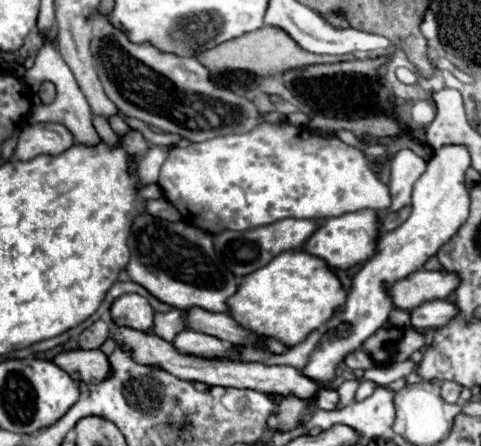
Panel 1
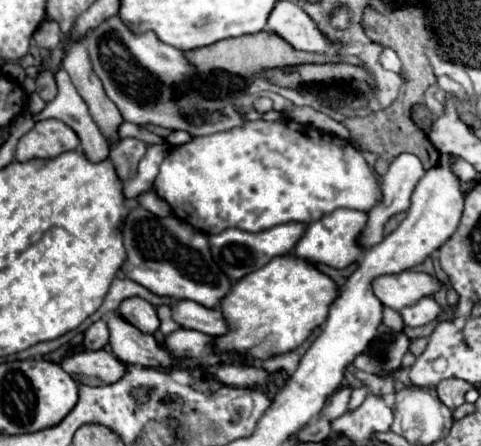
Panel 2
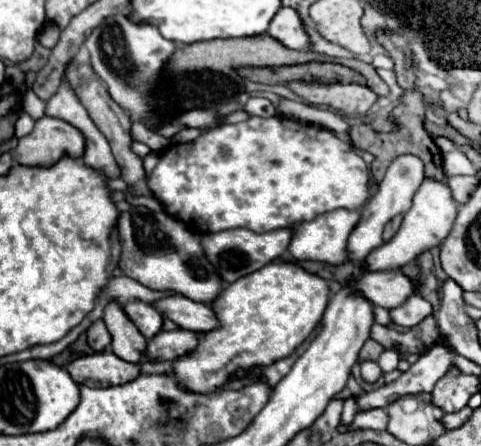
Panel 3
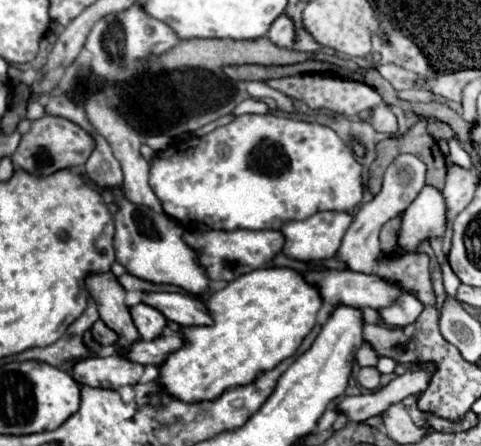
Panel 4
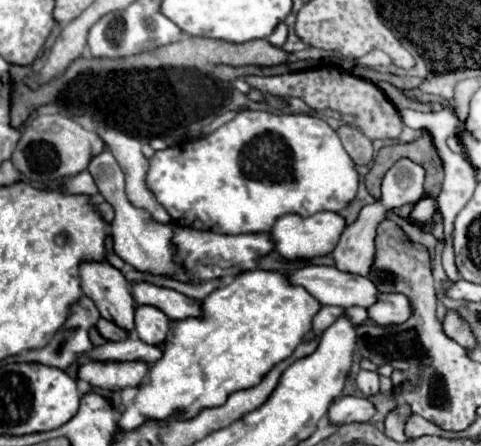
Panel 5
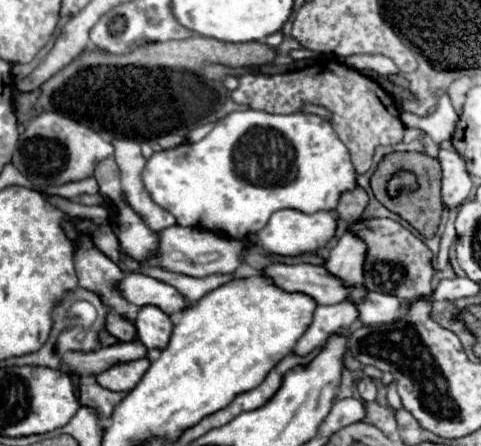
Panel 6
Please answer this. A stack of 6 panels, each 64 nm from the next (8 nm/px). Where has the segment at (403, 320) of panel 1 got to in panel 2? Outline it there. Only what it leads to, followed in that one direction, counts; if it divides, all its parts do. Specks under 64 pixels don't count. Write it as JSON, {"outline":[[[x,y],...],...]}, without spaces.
{"outline":[[[384,308],[382,310],[382,324],[386,324],[388,328],[392,328],[394,332],[400,332],[402,326],[404,326],[400,314],[396,310],[392,310],[392,308]]]}

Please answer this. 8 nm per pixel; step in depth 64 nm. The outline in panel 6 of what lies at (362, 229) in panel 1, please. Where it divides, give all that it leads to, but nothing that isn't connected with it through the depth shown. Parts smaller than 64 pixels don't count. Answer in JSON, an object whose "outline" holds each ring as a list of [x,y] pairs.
{"outline":[[[280,210],[270,216],[268,224],[260,232],[256,232],[254,238],[268,252],[282,254],[282,256],[296,256],[326,246],[328,240],[334,236],[334,230],[336,230],[336,218],[332,216],[332,212],[304,214],[296,210]]]}

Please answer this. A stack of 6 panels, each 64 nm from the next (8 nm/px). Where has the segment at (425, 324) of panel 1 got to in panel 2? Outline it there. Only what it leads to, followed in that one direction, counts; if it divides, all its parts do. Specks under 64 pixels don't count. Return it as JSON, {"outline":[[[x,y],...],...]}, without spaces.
{"outline":[[[420,298],[416,304],[410,304],[408,308],[402,308],[398,312],[404,326],[424,326],[436,320],[444,312],[444,308],[440,308],[434,298]]]}

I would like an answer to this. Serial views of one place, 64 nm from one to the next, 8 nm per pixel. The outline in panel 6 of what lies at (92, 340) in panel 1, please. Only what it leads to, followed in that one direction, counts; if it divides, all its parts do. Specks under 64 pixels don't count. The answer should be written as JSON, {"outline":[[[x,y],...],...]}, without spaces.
{"outline":[[[112,312],[106,320],[106,330],[116,336],[120,342],[132,342],[136,338],[136,326],[130,318],[124,318],[116,312]]]}

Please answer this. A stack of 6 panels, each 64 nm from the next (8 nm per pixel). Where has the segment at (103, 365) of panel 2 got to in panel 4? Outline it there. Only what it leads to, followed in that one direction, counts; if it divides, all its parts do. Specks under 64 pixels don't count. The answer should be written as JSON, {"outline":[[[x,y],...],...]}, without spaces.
{"outline":[[[106,356],[106,358],[78,360],[72,370],[72,376],[76,382],[86,386],[118,390],[120,386],[126,384],[132,386],[138,384],[142,372],[144,372],[142,364],[136,364],[120,356]]]}

